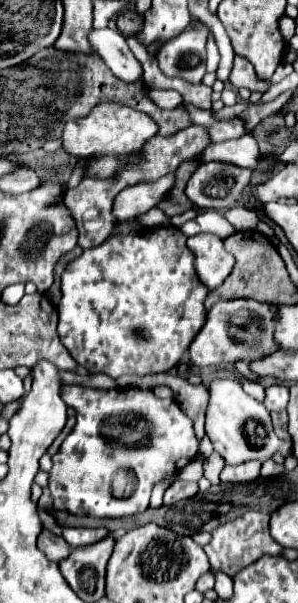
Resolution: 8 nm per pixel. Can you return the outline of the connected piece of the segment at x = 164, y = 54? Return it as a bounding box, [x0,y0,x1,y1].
[157,22,209,84]

